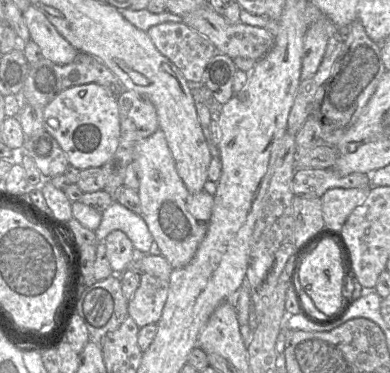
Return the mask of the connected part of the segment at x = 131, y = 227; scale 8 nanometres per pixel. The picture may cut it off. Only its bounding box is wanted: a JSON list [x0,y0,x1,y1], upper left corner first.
[95,201,160,254]

